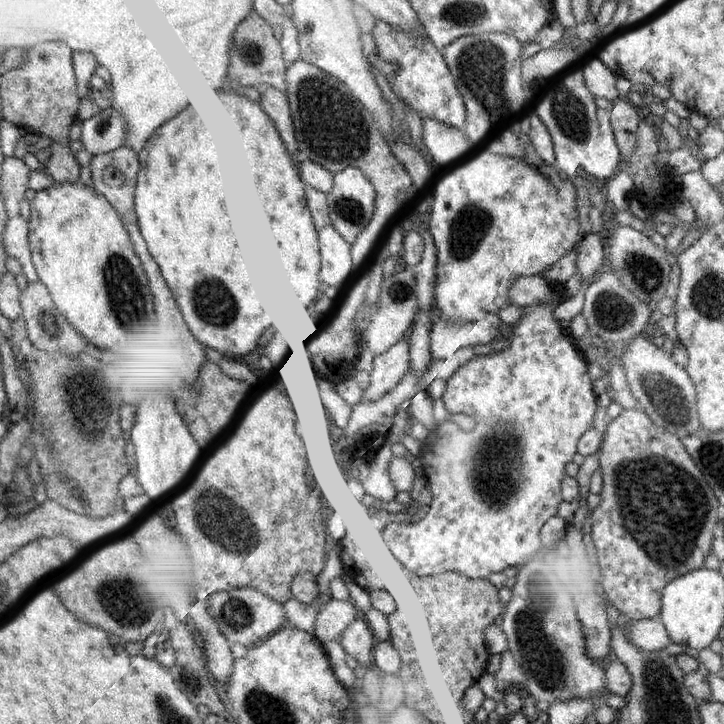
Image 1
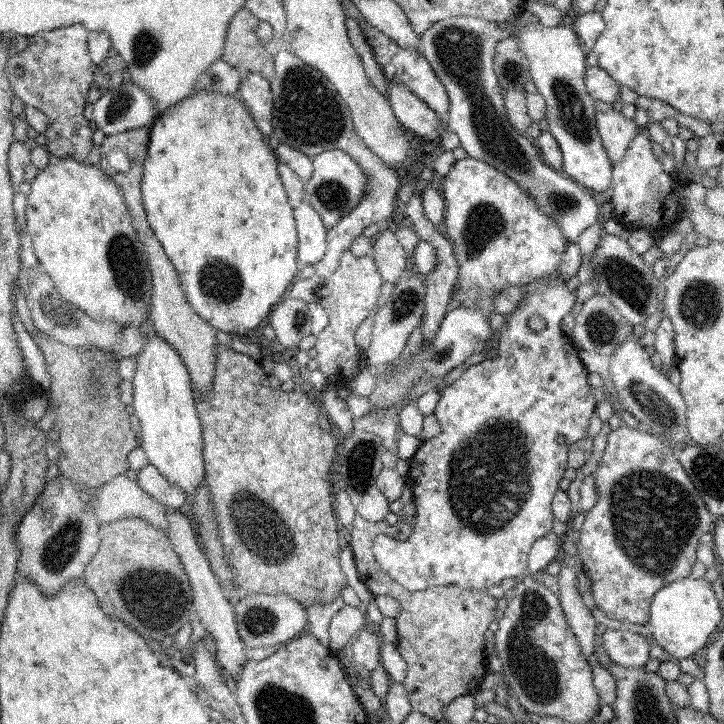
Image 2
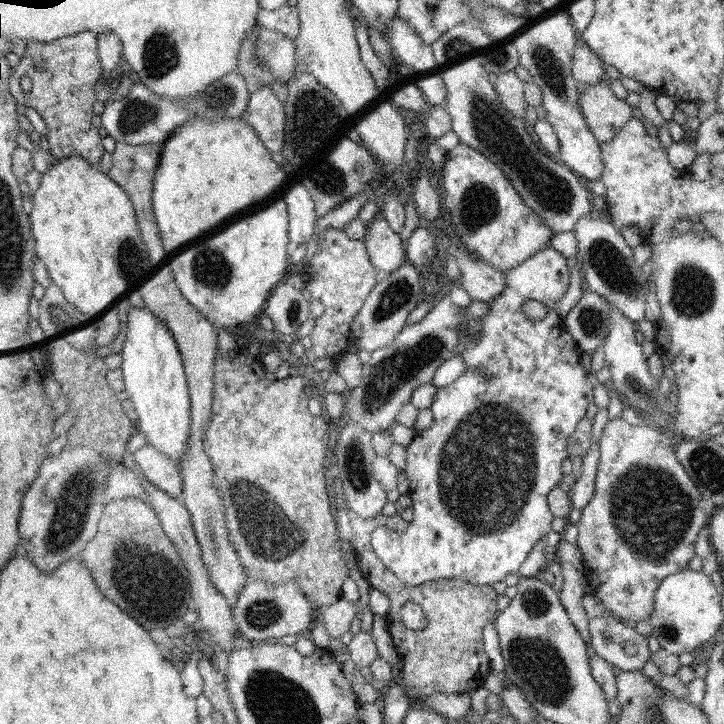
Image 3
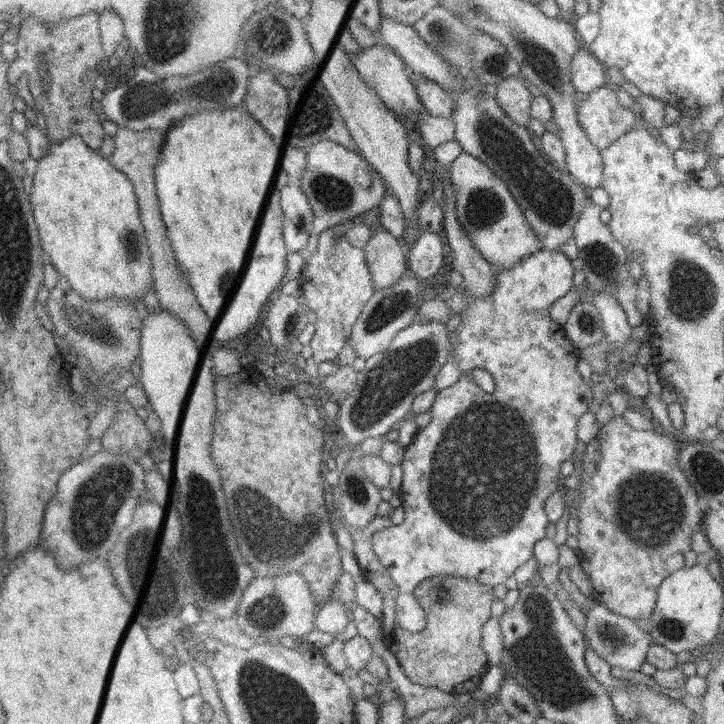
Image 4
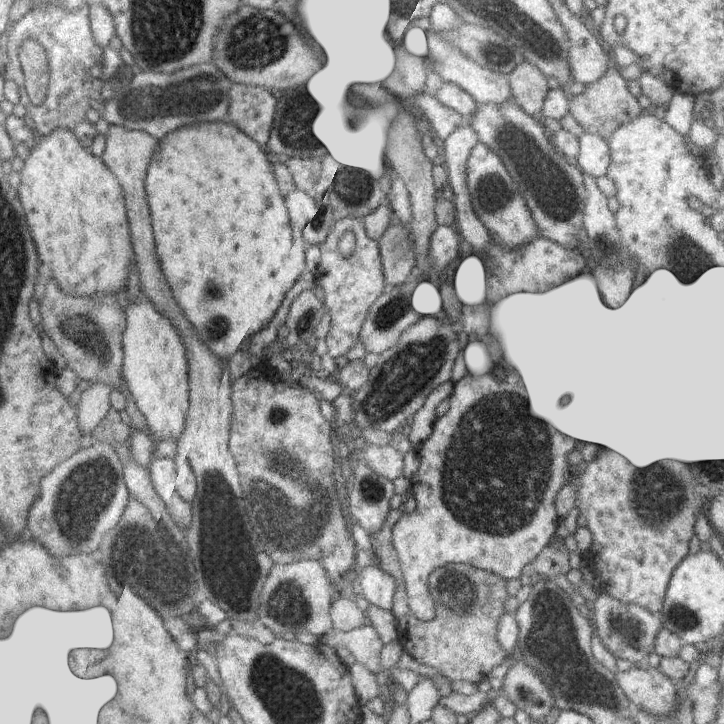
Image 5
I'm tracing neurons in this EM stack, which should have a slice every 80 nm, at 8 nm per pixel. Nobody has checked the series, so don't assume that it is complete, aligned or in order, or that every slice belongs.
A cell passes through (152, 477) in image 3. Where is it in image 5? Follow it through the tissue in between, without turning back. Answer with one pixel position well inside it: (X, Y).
(163, 473)

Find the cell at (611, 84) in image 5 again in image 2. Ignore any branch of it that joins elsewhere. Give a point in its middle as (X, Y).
(617, 132)

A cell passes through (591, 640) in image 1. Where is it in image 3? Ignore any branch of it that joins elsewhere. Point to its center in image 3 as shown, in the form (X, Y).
(571, 594)

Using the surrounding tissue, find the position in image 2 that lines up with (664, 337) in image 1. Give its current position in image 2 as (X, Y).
(658, 352)

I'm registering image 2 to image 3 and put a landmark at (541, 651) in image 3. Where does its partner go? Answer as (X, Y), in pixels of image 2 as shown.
(542, 653)

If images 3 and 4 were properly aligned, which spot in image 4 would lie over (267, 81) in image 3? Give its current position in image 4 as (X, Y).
(268, 68)

